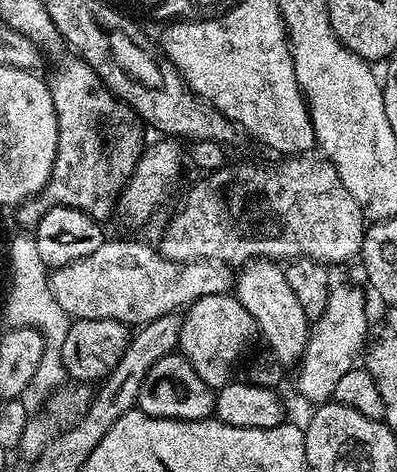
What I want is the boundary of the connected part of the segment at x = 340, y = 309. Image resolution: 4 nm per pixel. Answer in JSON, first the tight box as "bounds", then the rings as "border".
{"bounds":[296,283,369,406],"border":[[[334,283],[329,290],[327,298],[327,310],[309,329],[309,341],[307,350],[303,354],[300,364],[296,365],[297,392],[305,400],[310,400],[310,405],[320,406],[333,400],[335,386],[343,379],[343,374],[351,370],[362,359],[367,348],[365,335],[369,332],[369,312],[365,309],[365,296],[353,284]]]}

